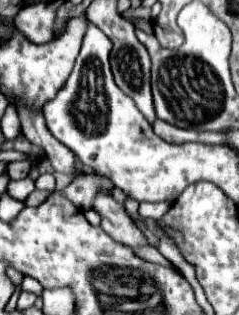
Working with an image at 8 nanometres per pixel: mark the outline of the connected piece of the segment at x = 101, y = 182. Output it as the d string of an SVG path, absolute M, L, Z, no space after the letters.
M76 174L74 182L64 190L60 190L60 194L70 202L74 202L74 206L78 206L80 210L88 210L92 208L92 202L98 190L110 192L110 188L112 188L112 182L108 178L100 178L96 174Z

